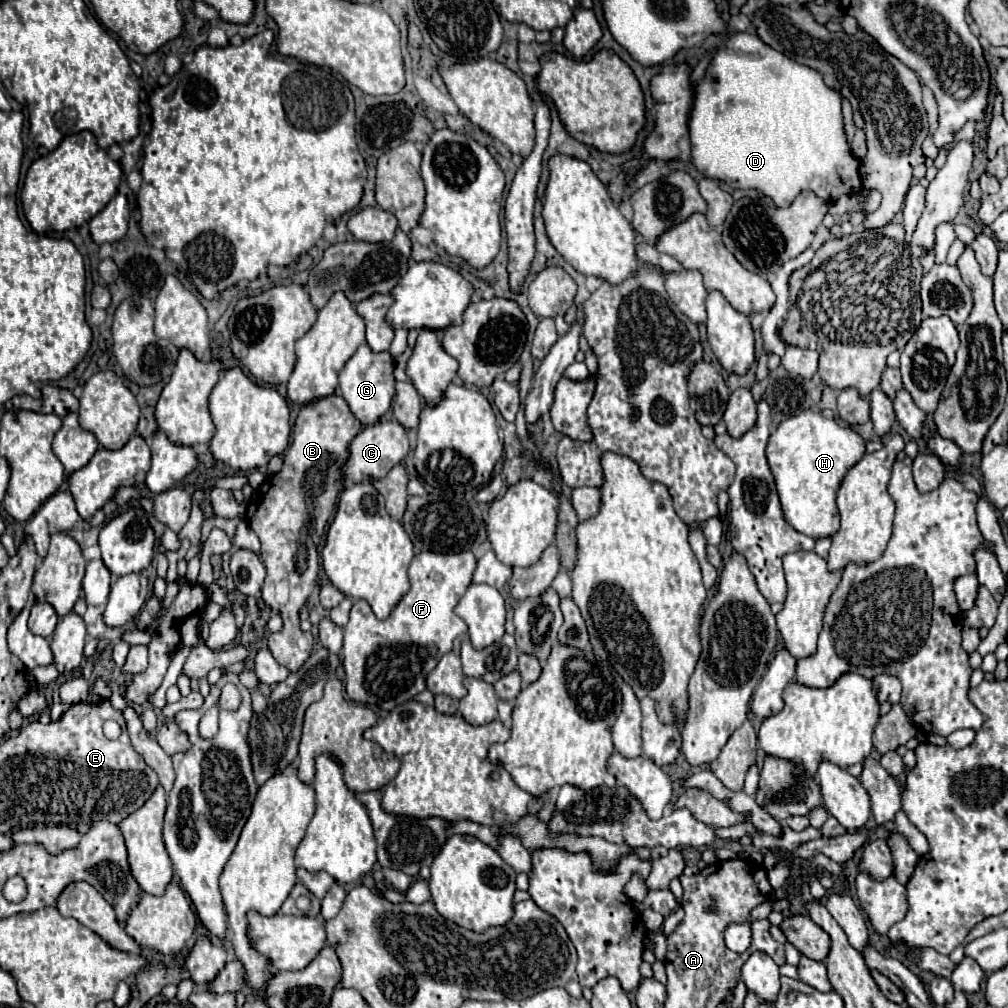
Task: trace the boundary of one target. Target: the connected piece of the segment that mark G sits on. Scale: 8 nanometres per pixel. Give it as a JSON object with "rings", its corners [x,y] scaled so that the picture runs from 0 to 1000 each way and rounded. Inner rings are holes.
{"rings":[[[359,341],[351,353],[337,367],[337,389],[347,401],[349,411],[359,419],[359,423],[367,423],[377,417],[377,413],[389,403],[391,395],[391,355],[387,349],[369,349],[365,341]]]}

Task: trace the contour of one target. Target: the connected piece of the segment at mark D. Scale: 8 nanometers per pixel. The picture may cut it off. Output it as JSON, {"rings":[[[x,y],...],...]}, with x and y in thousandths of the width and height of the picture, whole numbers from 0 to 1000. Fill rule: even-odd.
{"rings":[[[730,32],[730,34],[724,36],[724,40],[720,42],[720,50],[716,50],[708,56],[708,60],[704,62],[704,65],[700,69],[700,77],[692,83],[690,99],[688,99],[688,107],[687,107],[687,115],[685,115],[685,139],[687,139],[687,161],[698,175],[716,179],[726,187],[754,188],[762,196],[766,196],[768,202],[774,204],[774,206],[782,204],[788,198],[790,190],[798,190],[798,188],[810,188],[810,192],[813,196],[817,196],[819,200],[827,200],[835,192],[845,192],[845,190],[855,188],[855,181],[853,181],[853,173],[851,173],[853,161],[845,155],[843,145],[841,145],[839,135],[837,135],[833,93],[827,91],[825,87],[821,87],[815,81],[815,75],[812,71],[808,71],[806,67],[800,67],[800,65],[776,56],[774,52],[768,52],[764,46],[756,44],[756,40],[752,36],[744,36],[742,32]]]}

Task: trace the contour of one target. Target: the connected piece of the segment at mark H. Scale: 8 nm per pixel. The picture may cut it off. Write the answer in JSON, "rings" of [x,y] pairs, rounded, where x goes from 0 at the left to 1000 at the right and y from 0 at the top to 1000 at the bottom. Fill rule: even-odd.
{"rings":[[[804,405],[772,421],[770,429],[764,431],[760,452],[770,474],[778,512],[786,524],[806,534],[825,532],[831,526],[829,486],[843,460],[849,460],[859,448],[857,442],[859,437],[843,423],[835,423]]]}

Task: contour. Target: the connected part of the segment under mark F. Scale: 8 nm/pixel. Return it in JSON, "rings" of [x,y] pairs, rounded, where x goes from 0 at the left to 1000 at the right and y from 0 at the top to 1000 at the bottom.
{"rings":[[[462,546],[454,550],[417,548],[411,552],[405,571],[407,585],[397,593],[383,615],[375,615],[363,595],[353,595],[343,623],[343,688],[351,696],[389,704],[409,694],[423,683],[425,667],[448,645],[448,637],[464,627],[462,617],[450,607],[468,579],[474,556]]]}

